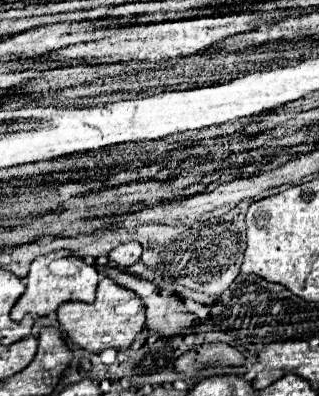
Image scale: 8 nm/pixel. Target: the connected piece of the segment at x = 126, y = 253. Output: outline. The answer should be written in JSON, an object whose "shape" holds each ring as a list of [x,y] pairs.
{"shape":[[[125,242],[125,244],[115,246],[109,252],[109,260],[113,260],[119,266],[131,266],[139,260],[139,256],[141,256],[141,244],[139,242]]]}

